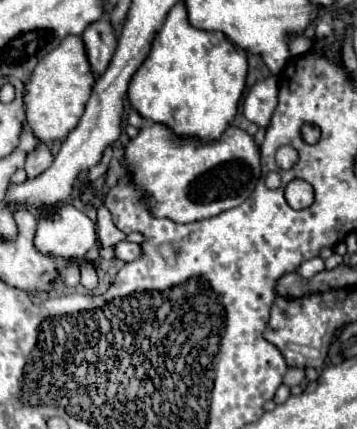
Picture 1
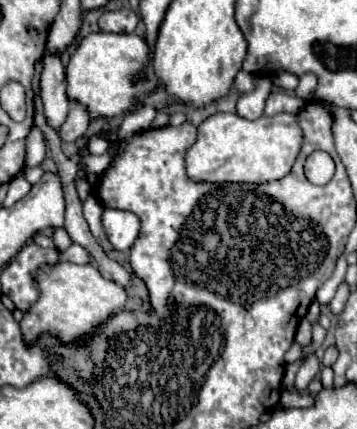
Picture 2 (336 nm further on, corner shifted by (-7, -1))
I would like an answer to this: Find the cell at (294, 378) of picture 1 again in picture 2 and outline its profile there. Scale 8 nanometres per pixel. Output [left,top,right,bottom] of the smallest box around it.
[296,354,322,392]

